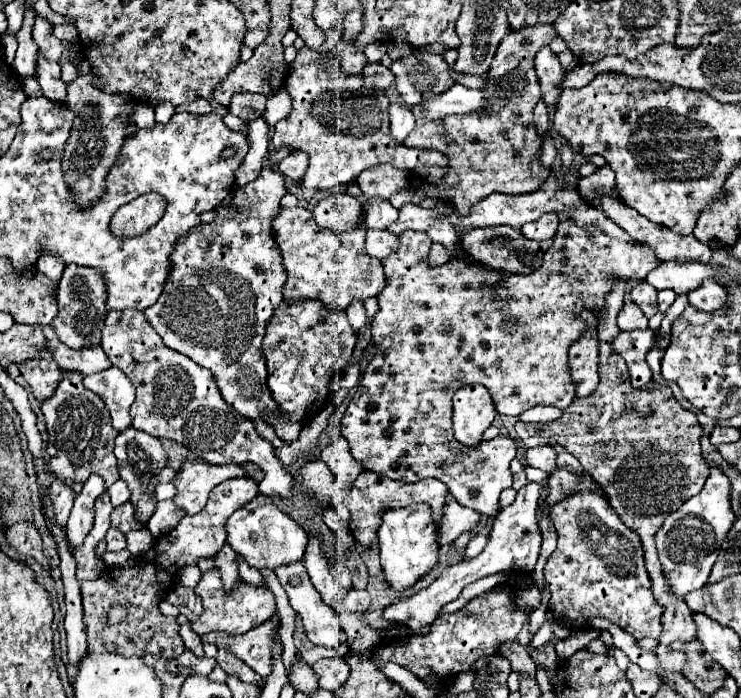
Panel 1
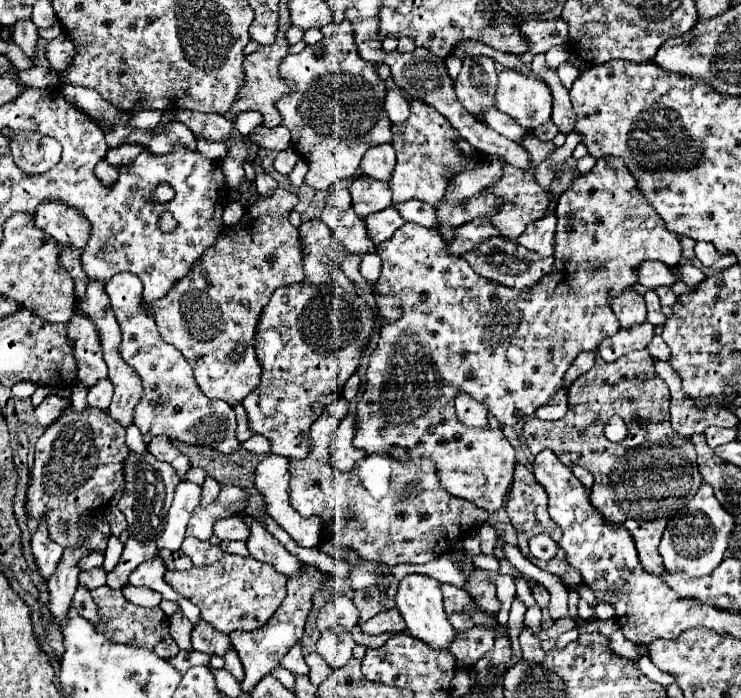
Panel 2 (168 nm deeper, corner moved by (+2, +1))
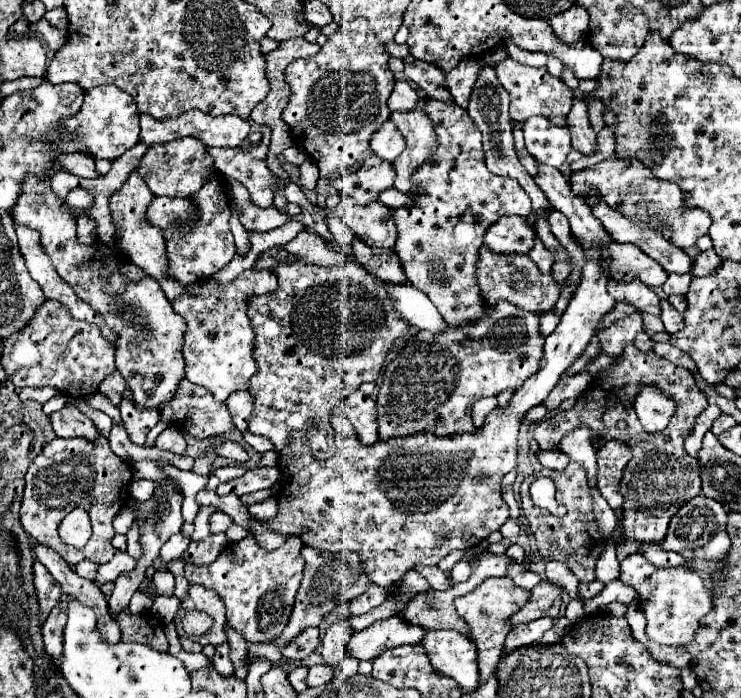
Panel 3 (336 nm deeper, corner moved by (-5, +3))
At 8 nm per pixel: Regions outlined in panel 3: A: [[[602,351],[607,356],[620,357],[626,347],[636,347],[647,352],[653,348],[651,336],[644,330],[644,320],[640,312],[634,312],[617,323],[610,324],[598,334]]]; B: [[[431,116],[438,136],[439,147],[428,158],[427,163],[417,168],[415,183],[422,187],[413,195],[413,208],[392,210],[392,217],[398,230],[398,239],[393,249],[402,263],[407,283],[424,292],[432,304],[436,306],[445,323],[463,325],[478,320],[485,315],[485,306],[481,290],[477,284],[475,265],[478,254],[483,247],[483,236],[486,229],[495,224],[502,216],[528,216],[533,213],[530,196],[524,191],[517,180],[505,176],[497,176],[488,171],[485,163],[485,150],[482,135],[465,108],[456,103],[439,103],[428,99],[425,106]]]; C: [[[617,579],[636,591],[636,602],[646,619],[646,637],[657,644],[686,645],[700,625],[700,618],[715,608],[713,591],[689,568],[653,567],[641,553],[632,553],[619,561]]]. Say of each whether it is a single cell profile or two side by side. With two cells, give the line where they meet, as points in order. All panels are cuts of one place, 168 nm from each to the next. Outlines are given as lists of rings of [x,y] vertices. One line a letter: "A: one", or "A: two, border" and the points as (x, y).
A: one
B: one
C: one

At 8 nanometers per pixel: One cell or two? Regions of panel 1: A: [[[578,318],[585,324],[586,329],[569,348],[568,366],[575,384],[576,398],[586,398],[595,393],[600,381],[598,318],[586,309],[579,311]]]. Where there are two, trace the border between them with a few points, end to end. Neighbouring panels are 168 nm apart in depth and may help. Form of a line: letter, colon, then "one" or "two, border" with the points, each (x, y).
A: one

